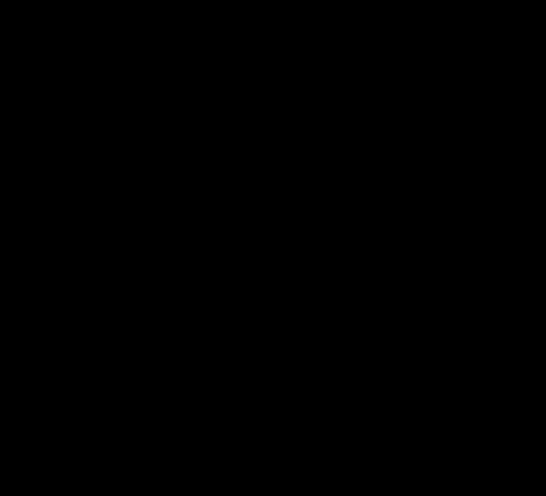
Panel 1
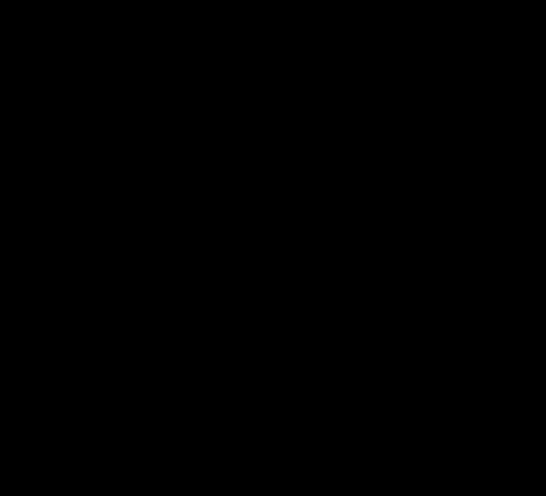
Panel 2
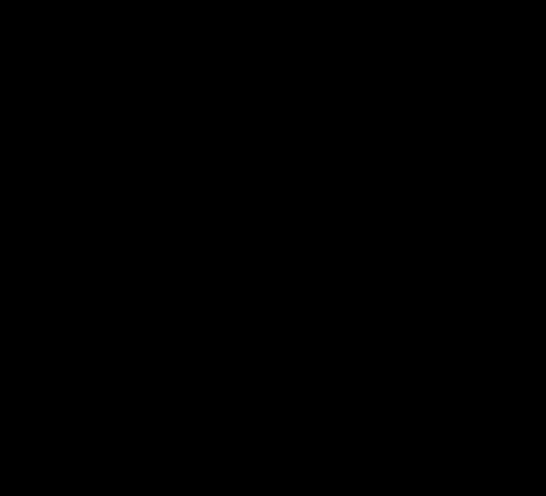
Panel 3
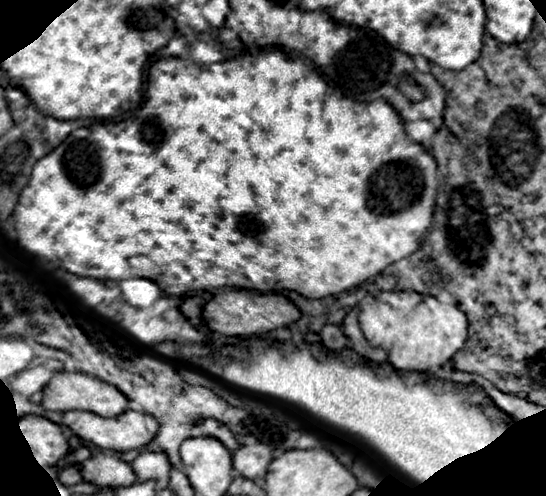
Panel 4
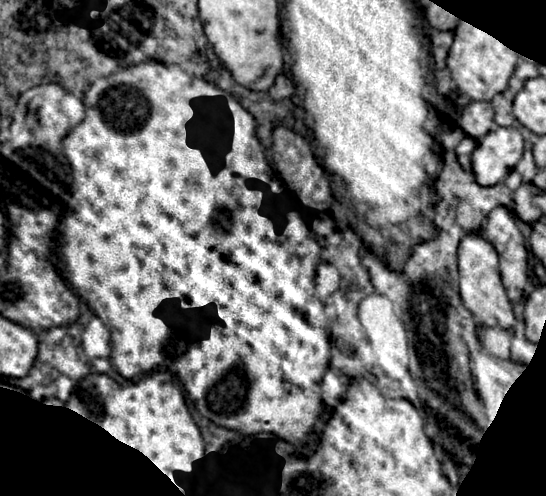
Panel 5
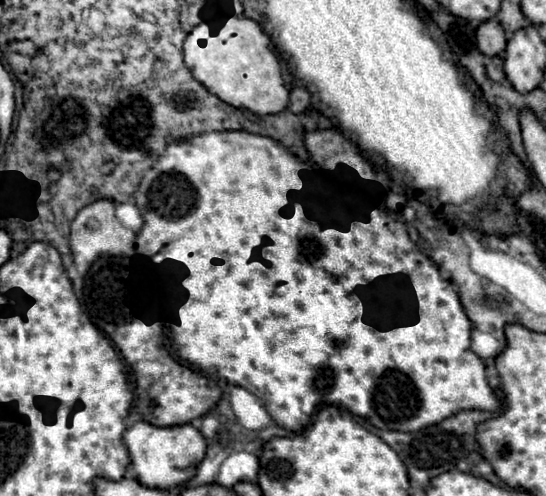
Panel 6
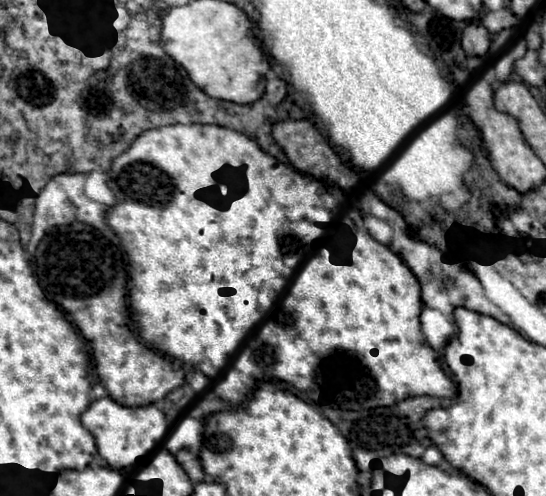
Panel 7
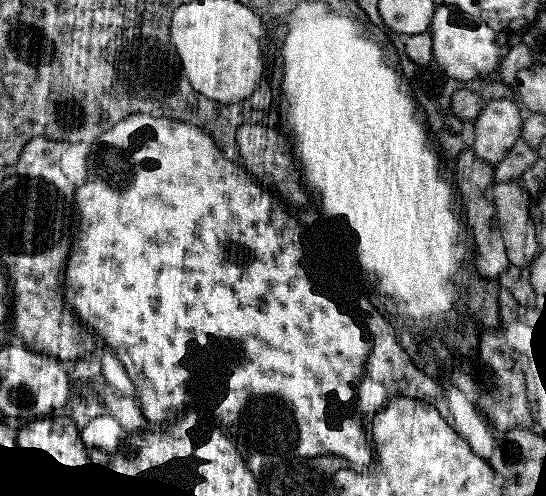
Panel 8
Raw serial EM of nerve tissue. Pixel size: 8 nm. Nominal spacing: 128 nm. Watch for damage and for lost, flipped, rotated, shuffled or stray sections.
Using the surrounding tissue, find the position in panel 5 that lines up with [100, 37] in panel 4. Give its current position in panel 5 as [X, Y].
[119, 432]

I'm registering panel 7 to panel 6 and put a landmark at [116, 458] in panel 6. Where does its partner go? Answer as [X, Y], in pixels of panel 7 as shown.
[78, 442]

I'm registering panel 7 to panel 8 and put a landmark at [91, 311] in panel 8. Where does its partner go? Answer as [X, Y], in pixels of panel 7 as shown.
[170, 339]

